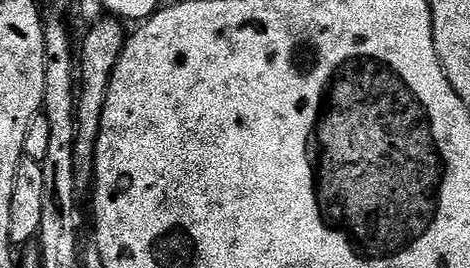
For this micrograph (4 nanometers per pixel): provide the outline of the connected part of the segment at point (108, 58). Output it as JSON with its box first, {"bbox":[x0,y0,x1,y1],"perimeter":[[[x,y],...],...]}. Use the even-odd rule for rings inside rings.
{"bbox":[74,16,127,191],"perimeter":[[[103,16],[102,20],[93,22],[76,53],[76,143],[74,144],[74,170],[76,171],[76,187],[79,191],[91,188],[94,179],[94,156],[96,143],[100,135],[100,123],[104,115],[104,103],[108,99],[108,87],[112,79],[112,71],[120,59],[122,49],[126,46],[127,30],[122,30],[123,22],[113,16]]]}

